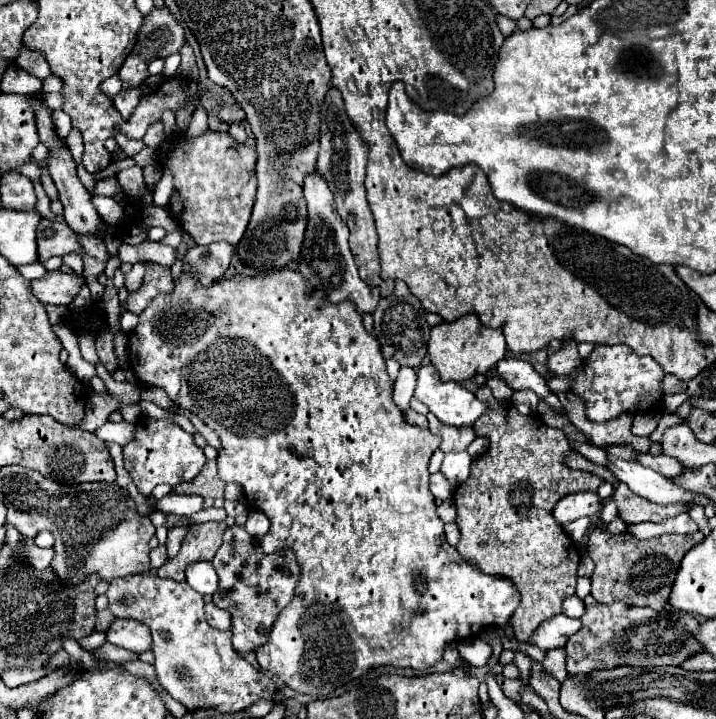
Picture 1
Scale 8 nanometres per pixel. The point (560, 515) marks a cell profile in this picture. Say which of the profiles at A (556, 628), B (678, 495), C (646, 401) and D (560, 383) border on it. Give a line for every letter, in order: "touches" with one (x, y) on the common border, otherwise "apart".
A: apart
B: apart
C: apart
D: apart

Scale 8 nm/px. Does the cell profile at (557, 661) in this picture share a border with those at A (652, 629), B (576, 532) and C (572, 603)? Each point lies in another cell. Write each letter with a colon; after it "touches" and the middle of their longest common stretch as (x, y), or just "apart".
A: touches (564, 662)
B: apart
C: apart

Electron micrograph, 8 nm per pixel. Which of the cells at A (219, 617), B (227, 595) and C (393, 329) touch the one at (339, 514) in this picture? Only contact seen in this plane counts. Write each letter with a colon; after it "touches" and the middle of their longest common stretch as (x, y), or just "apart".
A: apart
B: touches (293, 589)
C: touches (378, 345)

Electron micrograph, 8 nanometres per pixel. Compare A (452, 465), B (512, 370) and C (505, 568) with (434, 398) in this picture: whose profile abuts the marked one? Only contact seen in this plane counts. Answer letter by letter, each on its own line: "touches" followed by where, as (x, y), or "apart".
A: apart
B: apart
C: touches (481, 402)

